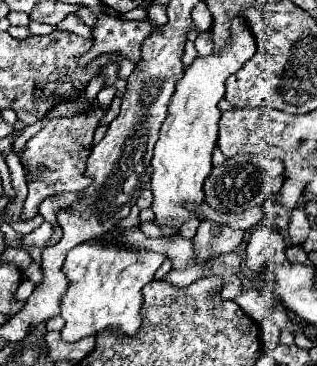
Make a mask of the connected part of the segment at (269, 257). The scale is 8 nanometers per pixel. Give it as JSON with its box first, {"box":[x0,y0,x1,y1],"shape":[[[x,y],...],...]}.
{"box":[247,224,285,274],"shape":[[[267,224],[257,226],[247,244],[247,268],[257,274],[265,264],[285,262],[285,238],[283,234]]]}

